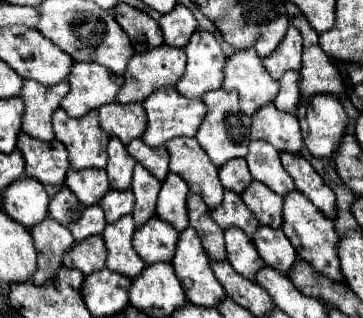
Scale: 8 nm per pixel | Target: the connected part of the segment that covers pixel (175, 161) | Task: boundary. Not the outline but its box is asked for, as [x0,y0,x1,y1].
[166,137,224,209]

